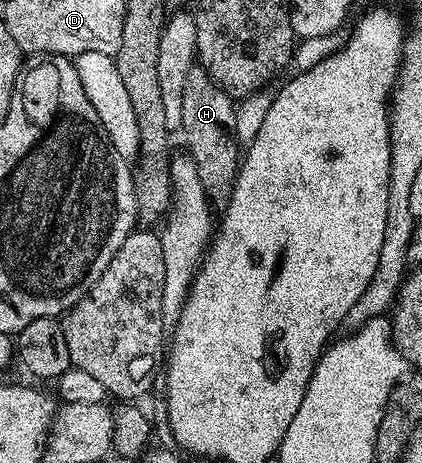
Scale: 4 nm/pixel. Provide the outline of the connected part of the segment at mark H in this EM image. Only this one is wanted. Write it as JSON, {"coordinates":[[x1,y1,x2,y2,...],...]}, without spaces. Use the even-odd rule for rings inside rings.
{"coordinates":[[201,66,191,67,188,82,184,82,180,132,181,135,186,135,185,151,196,166,206,196,218,210,225,208,229,202,240,167,240,148,238,152,238,144,234,141,234,127,238,124,234,104,232,97,223,88,218,87]]}

